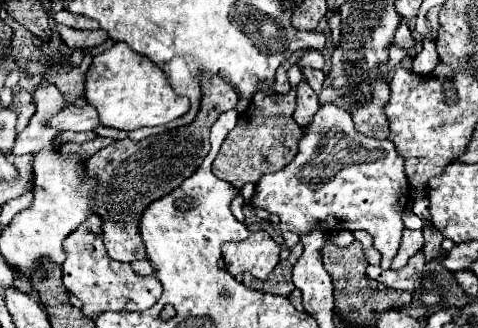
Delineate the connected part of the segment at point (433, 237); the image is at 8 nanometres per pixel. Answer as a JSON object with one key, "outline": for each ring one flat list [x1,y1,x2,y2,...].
{"outline":[[427,225,423,227,423,235,425,235,425,247,423,247,423,253,427,257,427,261,431,259,437,259,443,251,441,251,441,241,443,237,439,235,439,231,435,231,435,227]]}

